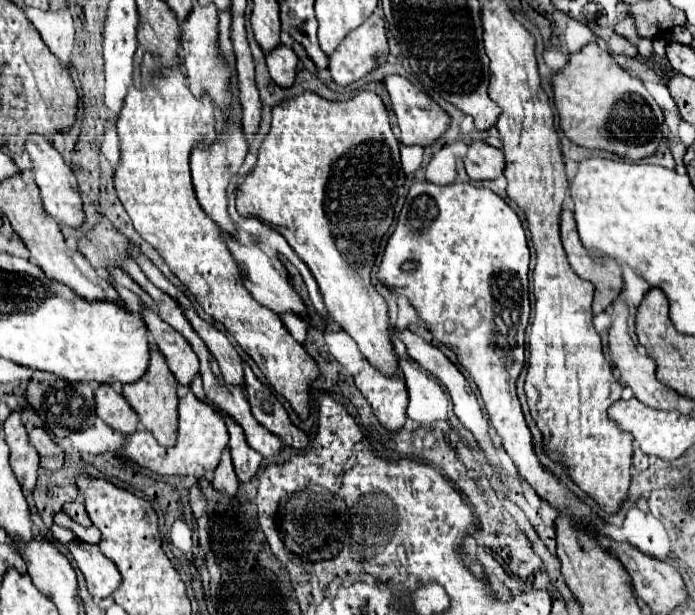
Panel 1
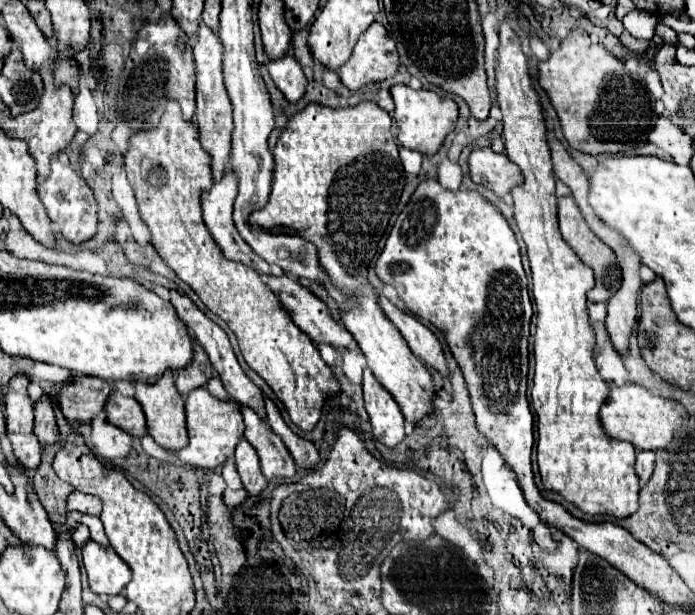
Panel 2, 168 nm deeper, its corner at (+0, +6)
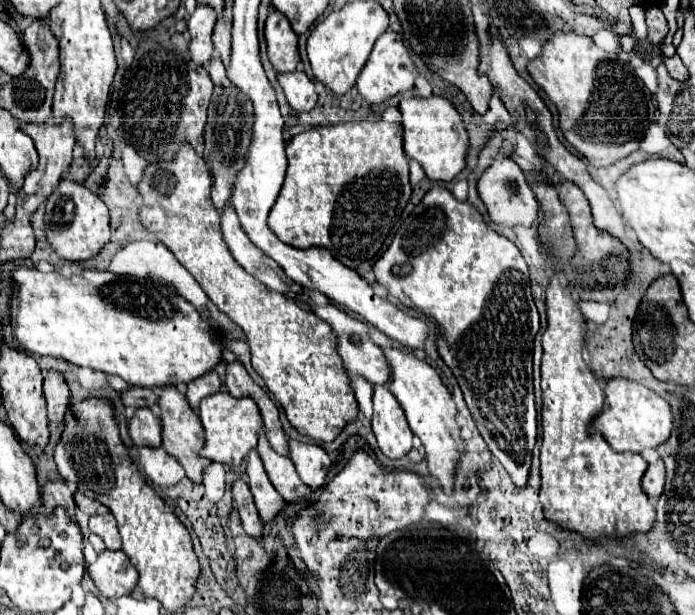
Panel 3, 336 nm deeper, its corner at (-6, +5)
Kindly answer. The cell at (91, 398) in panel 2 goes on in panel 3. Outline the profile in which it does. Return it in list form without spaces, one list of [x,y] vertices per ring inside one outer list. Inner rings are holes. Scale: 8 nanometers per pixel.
[[[129,387],[121,393],[121,401],[125,407],[151,407],[157,401],[157,395],[147,387]]]

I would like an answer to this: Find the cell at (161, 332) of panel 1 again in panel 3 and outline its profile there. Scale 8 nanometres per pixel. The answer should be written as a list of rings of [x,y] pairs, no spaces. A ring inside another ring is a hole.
[[[211,369],[209,373],[193,379],[191,383],[187,383],[187,399],[189,399],[189,405],[193,409],[199,407],[199,401],[207,395],[213,395],[221,389],[221,377],[215,369]]]

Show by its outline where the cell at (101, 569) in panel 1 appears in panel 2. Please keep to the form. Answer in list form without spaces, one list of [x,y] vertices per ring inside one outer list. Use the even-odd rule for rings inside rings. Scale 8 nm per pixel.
[[[87,542],[83,546],[83,566],[89,576],[89,586],[95,594],[115,596],[131,580],[131,568],[111,546]]]

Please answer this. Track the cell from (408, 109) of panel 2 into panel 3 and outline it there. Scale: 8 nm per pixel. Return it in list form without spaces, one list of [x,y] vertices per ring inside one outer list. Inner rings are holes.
[[[443,95],[431,97],[403,97],[399,103],[403,115],[403,149],[407,157],[415,159],[429,179],[451,181],[465,169],[465,151],[469,135],[457,107]]]

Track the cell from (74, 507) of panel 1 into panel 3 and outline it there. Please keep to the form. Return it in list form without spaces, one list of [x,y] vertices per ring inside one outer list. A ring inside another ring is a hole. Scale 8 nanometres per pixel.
[[[81,491],[75,493],[75,503],[77,503],[77,507],[79,507],[85,515],[105,515],[105,513],[109,511],[105,505],[101,505],[101,503],[95,501],[95,499],[89,499],[89,497],[83,495]]]

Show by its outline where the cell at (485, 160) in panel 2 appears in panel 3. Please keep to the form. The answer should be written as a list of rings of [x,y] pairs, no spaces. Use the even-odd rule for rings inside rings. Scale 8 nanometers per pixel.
[[[509,157],[495,159],[483,171],[483,175],[481,175],[479,183],[477,183],[477,191],[479,191],[481,199],[483,199],[483,203],[487,205],[487,211],[491,215],[491,219],[497,221],[497,223],[503,223],[503,225],[509,225],[509,227],[515,227],[515,225],[523,223],[523,225],[529,225],[531,227],[539,219],[539,203],[535,199],[531,187],[527,185],[525,173]]]

